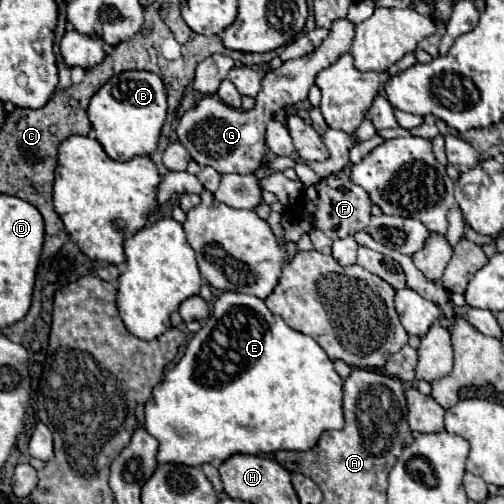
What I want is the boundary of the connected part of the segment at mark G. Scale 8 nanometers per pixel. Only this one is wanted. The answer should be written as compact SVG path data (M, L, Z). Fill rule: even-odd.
M337 19L331 27L329 37L323 41L323 45L313 51L311 55L305 55L301 59L291 59L285 61L279 69L269 71L263 77L263 89L255 97L255 107L251 111L241 111L241 109L231 109L225 105L217 95L207 95L203 97L193 109L189 109L179 125L177 125L177 137L189 151L189 155L201 165L211 165L217 169L221 175L225 173L253 173L255 169L261 167L263 155L265 155L265 125L273 117L275 109L283 109L287 105L297 105L307 99L307 93L315 81L315 75L335 63L343 53L351 49L353 43L353 23L347 19Z

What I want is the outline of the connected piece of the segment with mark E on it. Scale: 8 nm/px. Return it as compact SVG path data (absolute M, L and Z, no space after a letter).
M225 291L223 295L217 297L213 305L213 313L209 319L203 323L203 327L193 335L193 339L187 343L187 349L183 357L175 363L173 369L165 373L165 379L153 389L153 399L145 403L145 429L151 437L159 441L159 451L157 451L157 463L183 463L183 465L213 465L219 467L225 459L229 459L235 453L249 453L249 455L269 455L279 449L291 449L291 451L309 451L317 439L321 437L323 431L327 429L341 429L345 425L343 419L343 379L337 375L333 369L333 361L325 355L325 351L317 345L315 339L309 335L303 335L295 329L291 329L281 317L273 315L265 301L253 295L245 293L235 293L235 291Z

